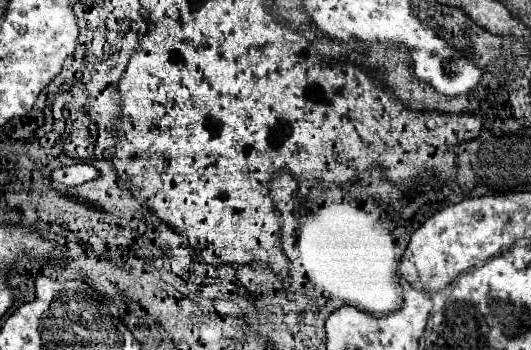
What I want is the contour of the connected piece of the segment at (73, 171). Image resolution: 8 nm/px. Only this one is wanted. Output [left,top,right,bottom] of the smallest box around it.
[51,164,99,186]

